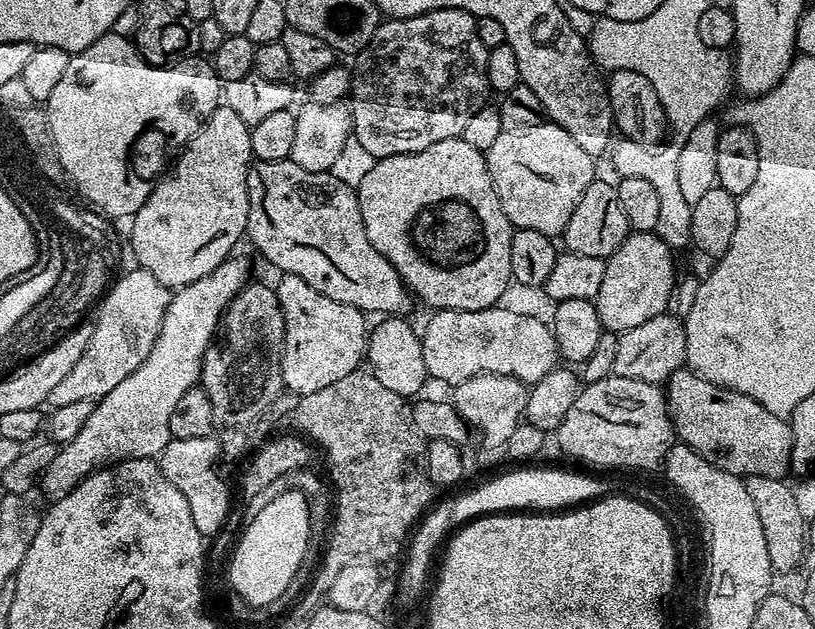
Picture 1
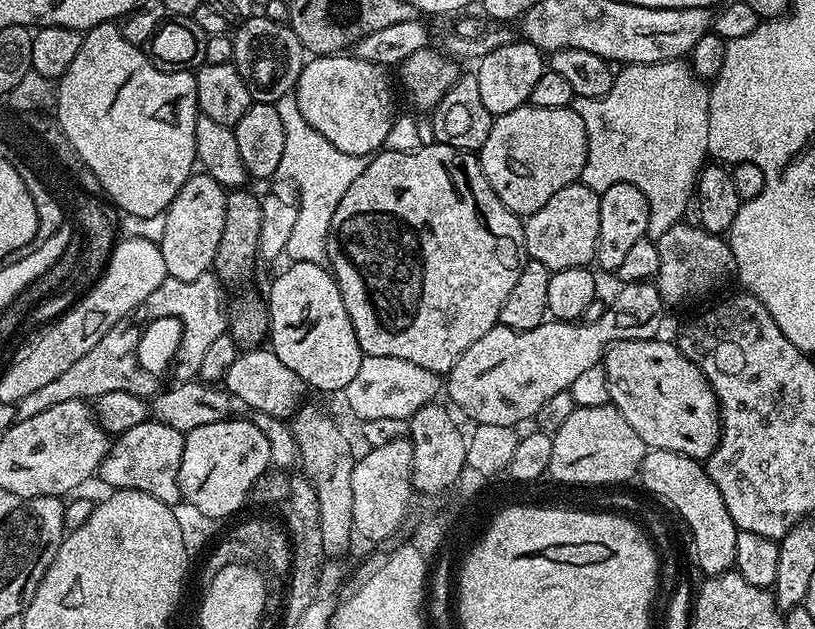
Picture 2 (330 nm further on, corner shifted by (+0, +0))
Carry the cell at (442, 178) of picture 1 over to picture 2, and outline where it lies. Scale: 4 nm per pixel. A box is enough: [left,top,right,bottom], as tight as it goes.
[326,142,525,374]

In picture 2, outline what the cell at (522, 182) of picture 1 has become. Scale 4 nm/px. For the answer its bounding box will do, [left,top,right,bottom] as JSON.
[478,103,587,218]

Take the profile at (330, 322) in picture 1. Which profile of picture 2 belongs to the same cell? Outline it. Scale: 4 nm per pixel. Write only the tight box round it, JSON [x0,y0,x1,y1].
[266,262,365,393]

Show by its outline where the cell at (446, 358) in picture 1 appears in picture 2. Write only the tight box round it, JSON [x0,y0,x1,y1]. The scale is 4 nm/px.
[446,282,666,426]

